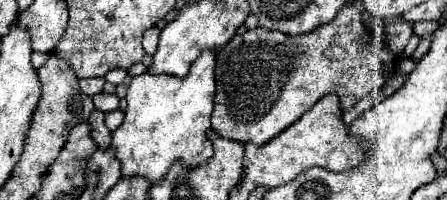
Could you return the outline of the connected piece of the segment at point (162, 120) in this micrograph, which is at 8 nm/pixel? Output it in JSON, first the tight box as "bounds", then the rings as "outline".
{"bounds":[112,49,216,183],"outline":[[[208,49],[204,51],[192,65],[186,77],[176,75],[152,75],[142,73],[134,77],[128,85],[128,109],[124,123],[112,133],[112,149],[116,153],[116,159],[120,161],[122,175],[144,175],[150,179],[150,183],[158,183],[168,167],[174,161],[186,161],[186,167],[194,167],[204,163],[212,155],[210,139],[206,137],[206,131],[210,129],[210,115],[214,107],[214,69],[216,69],[216,51]]]}

